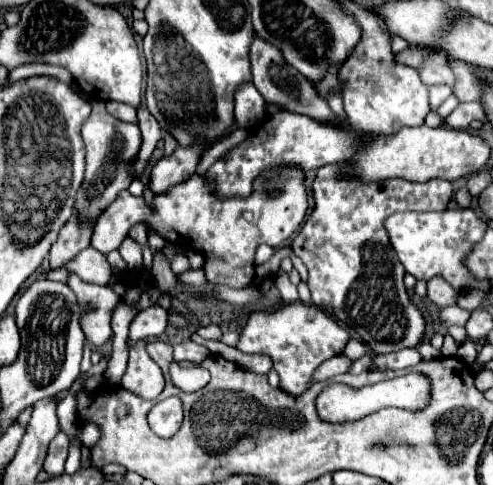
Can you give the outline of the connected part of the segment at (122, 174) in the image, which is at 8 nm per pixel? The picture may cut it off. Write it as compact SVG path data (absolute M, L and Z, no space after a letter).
M93 101L93 113L83 123L83 141L87 147L87 169L81 191L75 199L75 215L89 215L89 219L101 215L101 211L113 203L119 191L131 185L129 165L133 163L139 147L141 147L141 133L135 123L123 123L107 113L105 103Z

